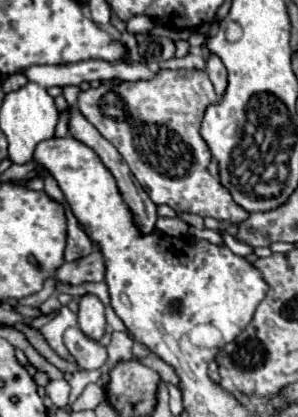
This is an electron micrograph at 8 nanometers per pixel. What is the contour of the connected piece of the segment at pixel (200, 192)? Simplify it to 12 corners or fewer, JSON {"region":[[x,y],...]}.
{"region":[[205,71],[105,81],[79,111],[155,205],[243,223],[199,135]]}

